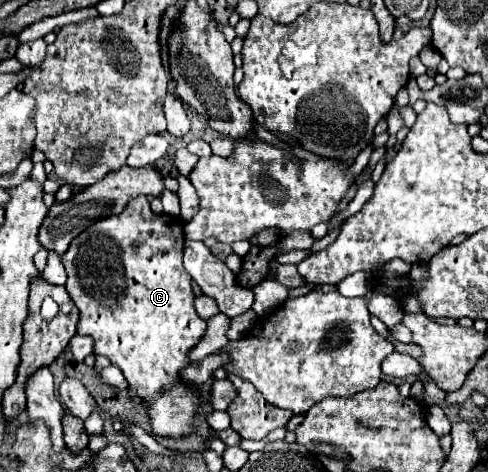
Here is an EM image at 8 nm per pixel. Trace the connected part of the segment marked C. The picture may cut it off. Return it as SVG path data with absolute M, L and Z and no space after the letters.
M138 196L130 200L122 214L102 216L82 230L62 254L68 272L66 290L80 310L76 332L94 340L94 352L108 356L128 380L130 392L148 404L152 430L156 436L182 438L192 432L192 420L198 408L196 388L180 380L180 370L190 364L190 348L204 336L206 322L194 310L192 278L182 266L184 226L182 220L168 214L154 214L150 200Z

